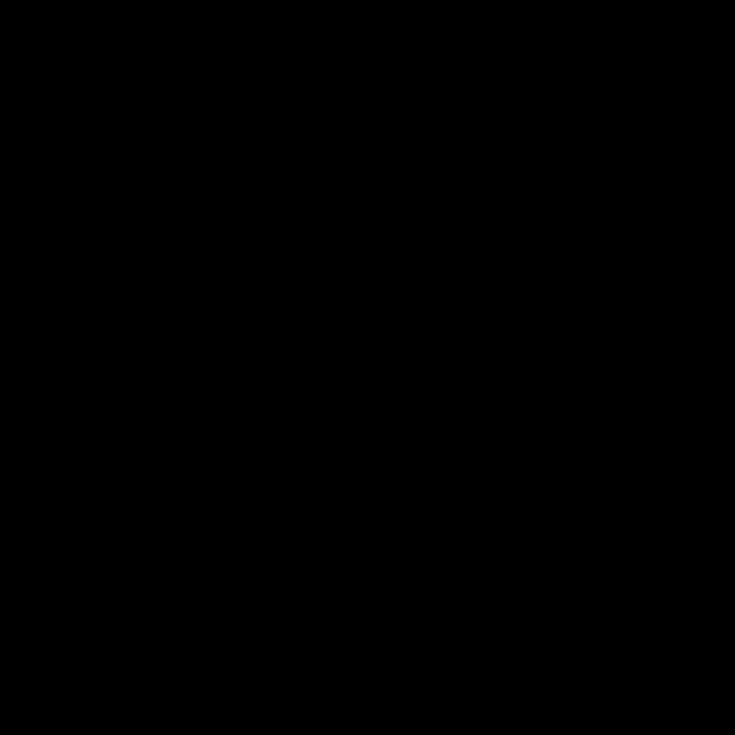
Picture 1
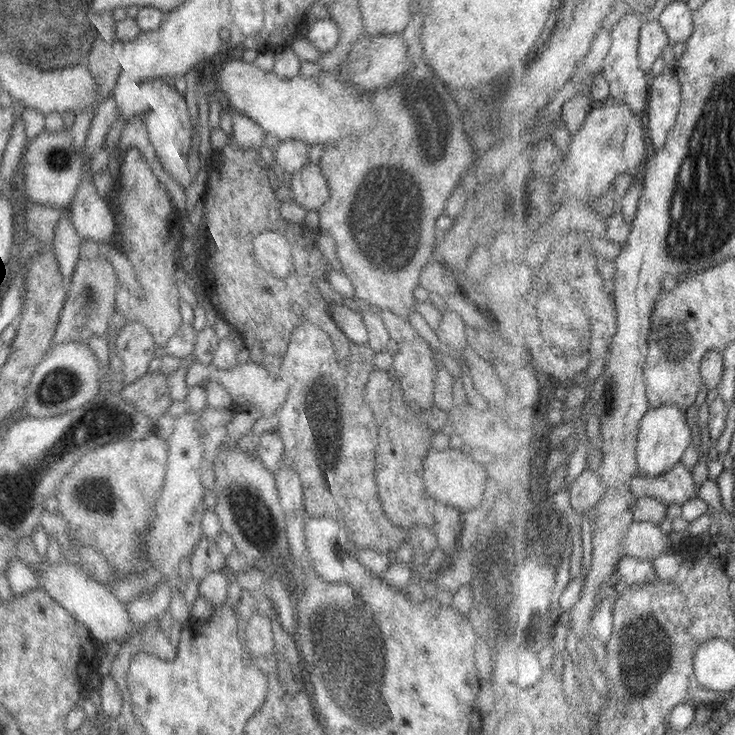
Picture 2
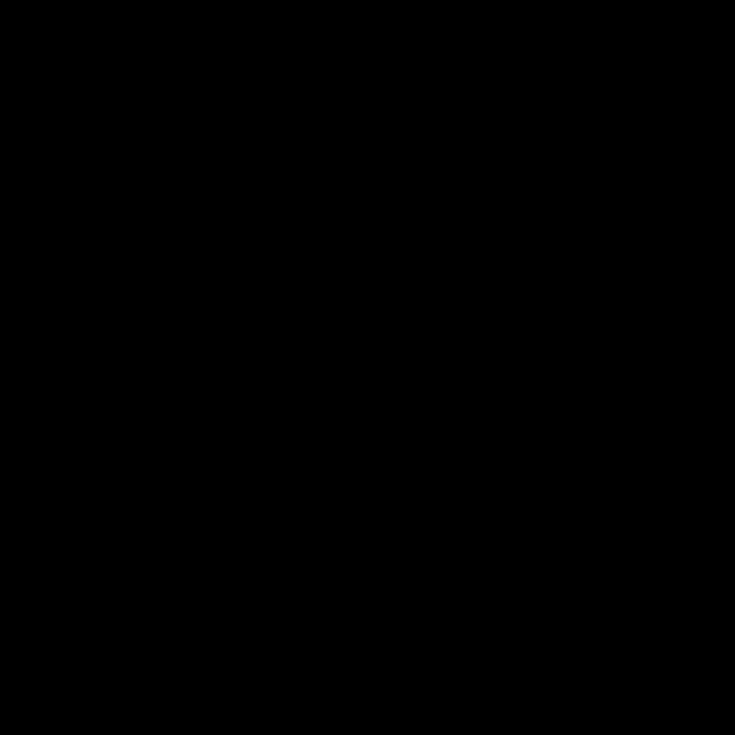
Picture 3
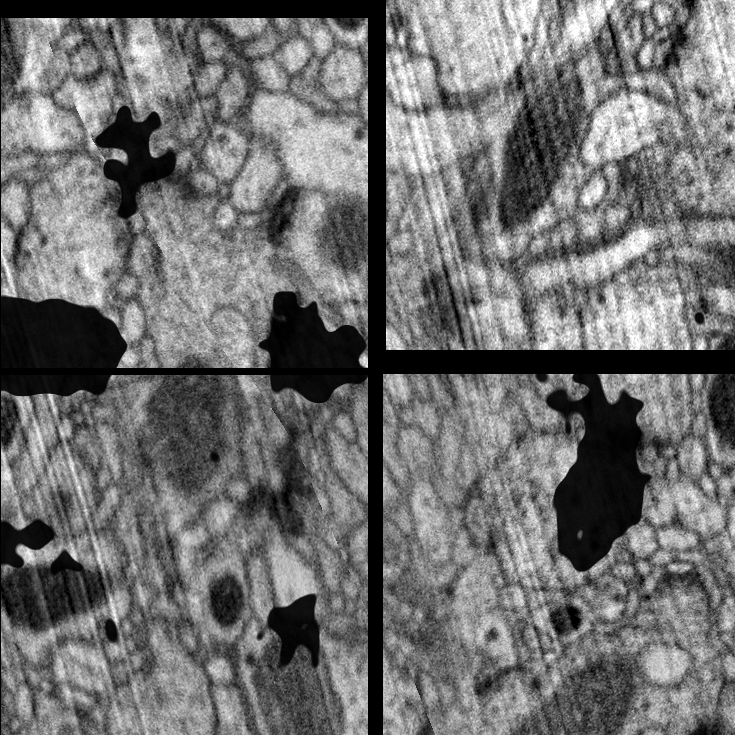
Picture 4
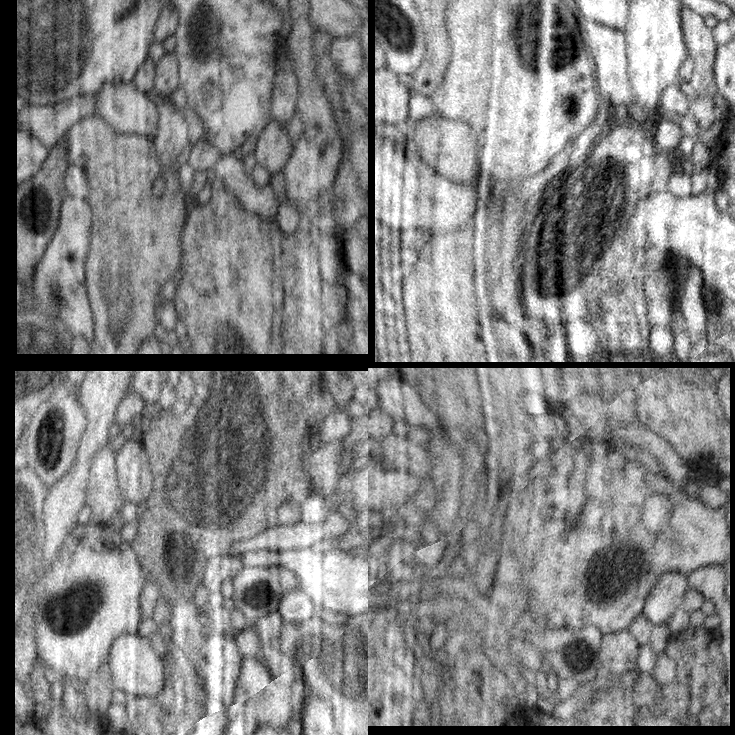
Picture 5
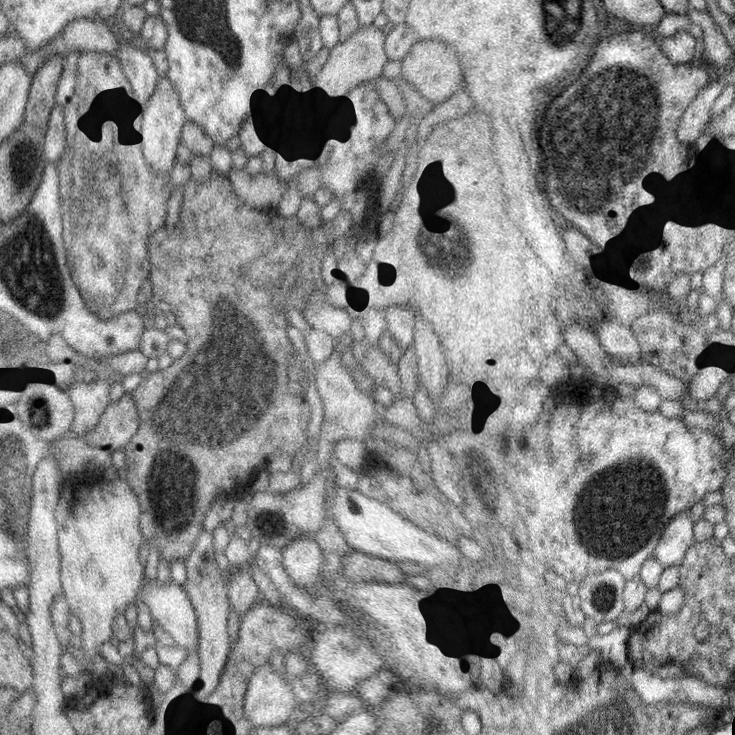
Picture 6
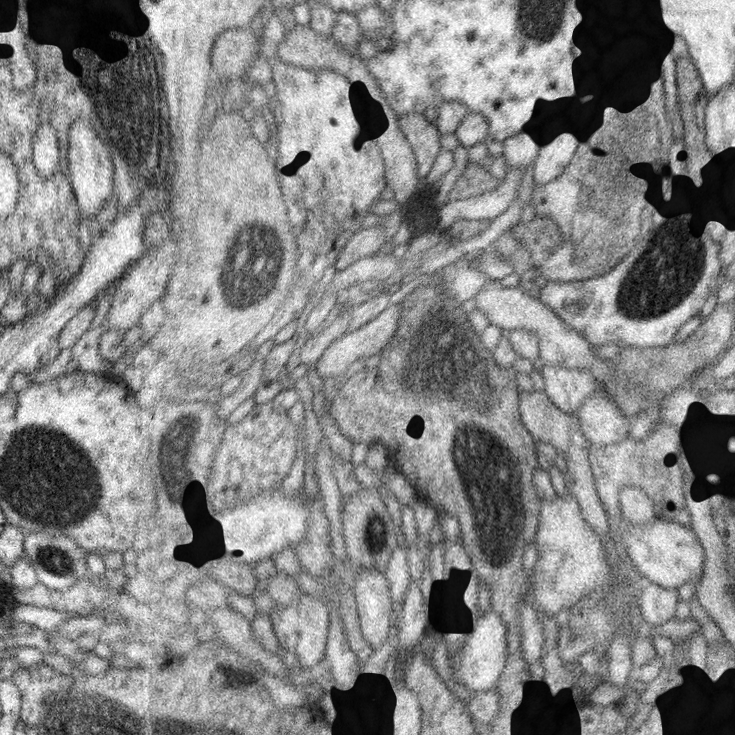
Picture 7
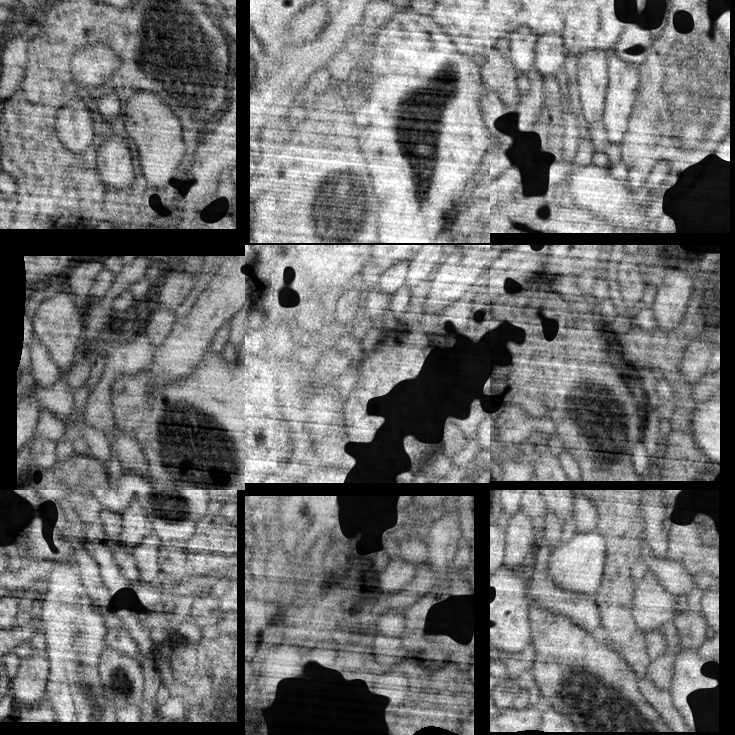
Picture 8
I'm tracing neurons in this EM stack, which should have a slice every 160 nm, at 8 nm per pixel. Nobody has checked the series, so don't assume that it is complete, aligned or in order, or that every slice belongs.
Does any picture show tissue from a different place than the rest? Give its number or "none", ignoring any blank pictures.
none

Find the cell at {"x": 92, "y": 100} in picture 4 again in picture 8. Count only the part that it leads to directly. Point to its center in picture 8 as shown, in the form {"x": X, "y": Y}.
{"x": 624, "y": 82}

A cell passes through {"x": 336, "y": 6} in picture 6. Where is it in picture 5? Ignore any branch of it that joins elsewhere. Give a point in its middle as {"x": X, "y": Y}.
{"x": 329, "y": 12}

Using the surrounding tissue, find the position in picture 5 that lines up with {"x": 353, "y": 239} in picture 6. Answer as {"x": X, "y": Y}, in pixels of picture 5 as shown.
{"x": 355, "y": 290}

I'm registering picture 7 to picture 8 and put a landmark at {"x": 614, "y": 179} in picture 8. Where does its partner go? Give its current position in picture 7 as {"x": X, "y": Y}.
{"x": 514, "y": 238}

